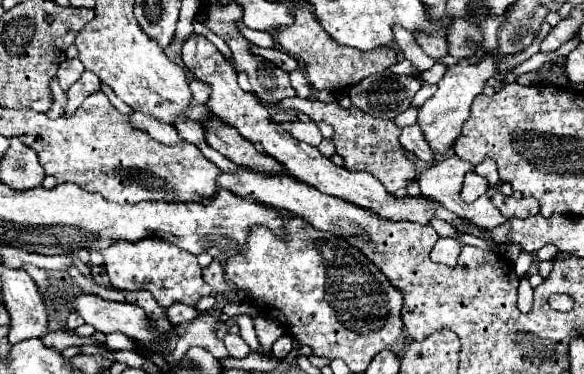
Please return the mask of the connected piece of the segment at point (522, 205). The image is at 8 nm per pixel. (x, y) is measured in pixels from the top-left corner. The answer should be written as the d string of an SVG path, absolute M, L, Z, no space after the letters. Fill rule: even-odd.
M495 191L491 195L491 203L507 217L531 217L531 215L537 215L539 213L539 203L537 199L513 199L509 195L503 195L501 191Z

